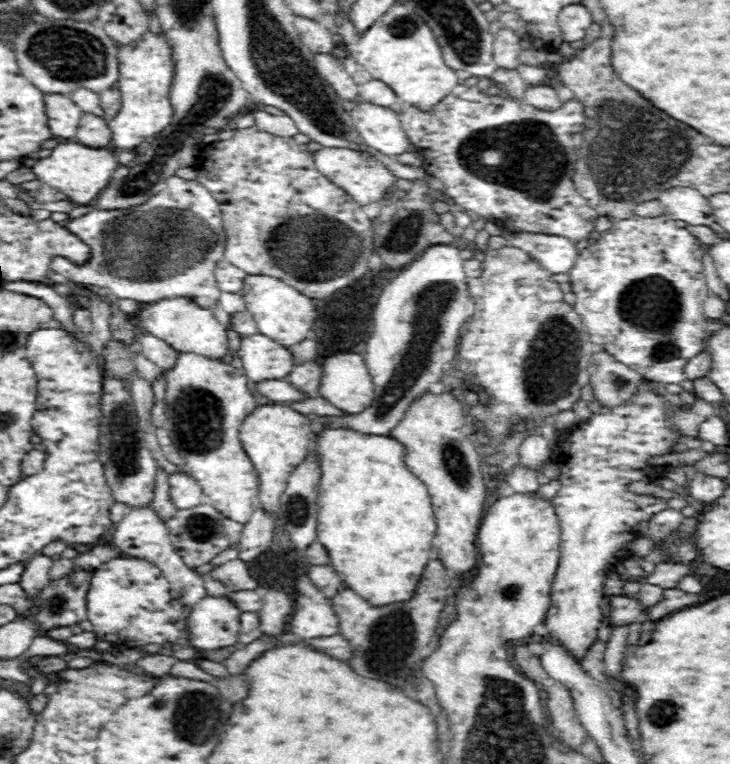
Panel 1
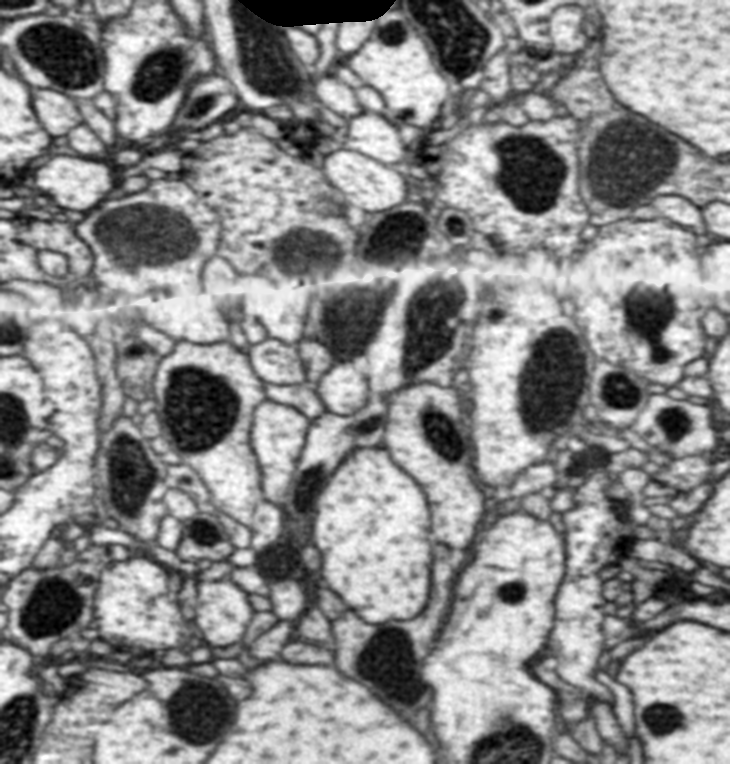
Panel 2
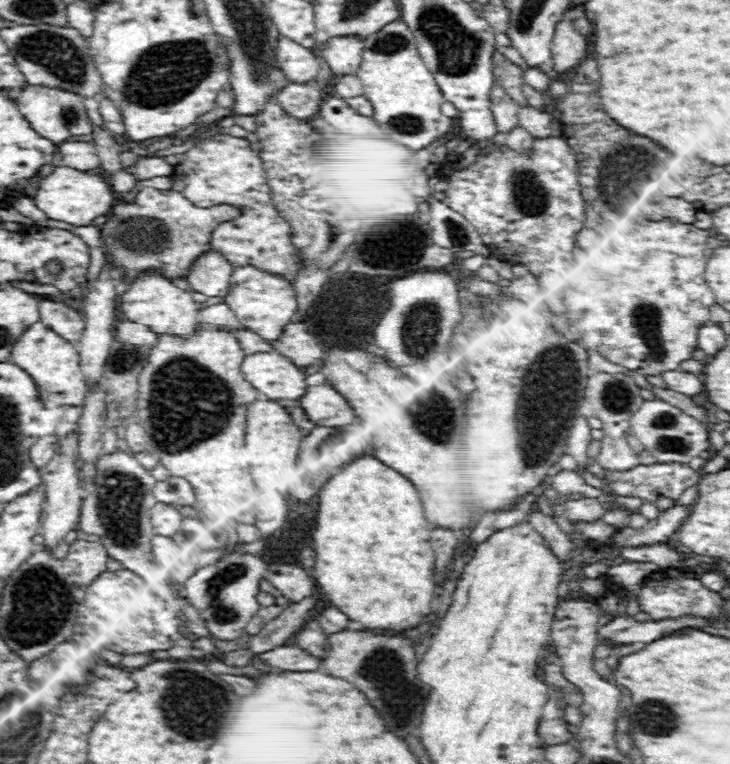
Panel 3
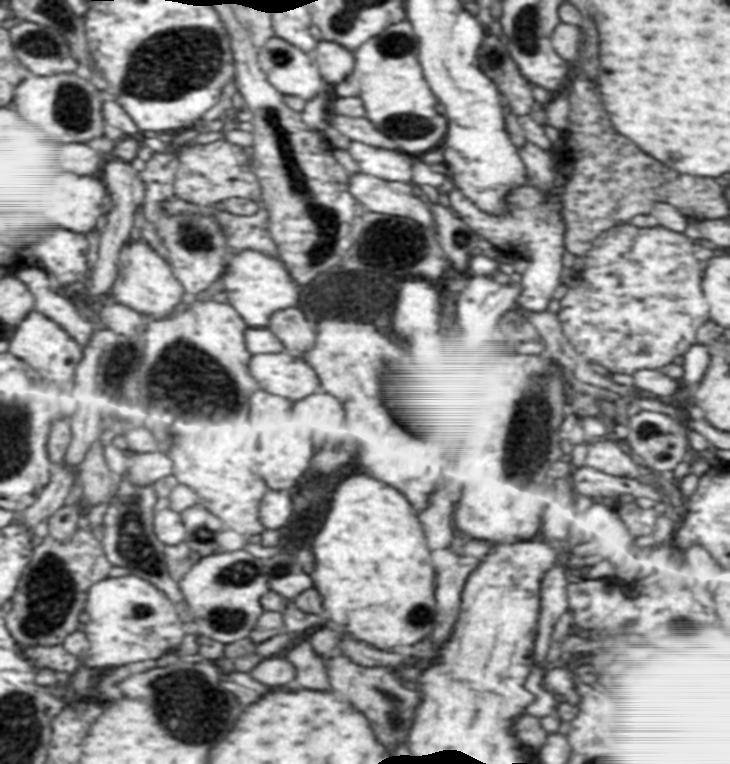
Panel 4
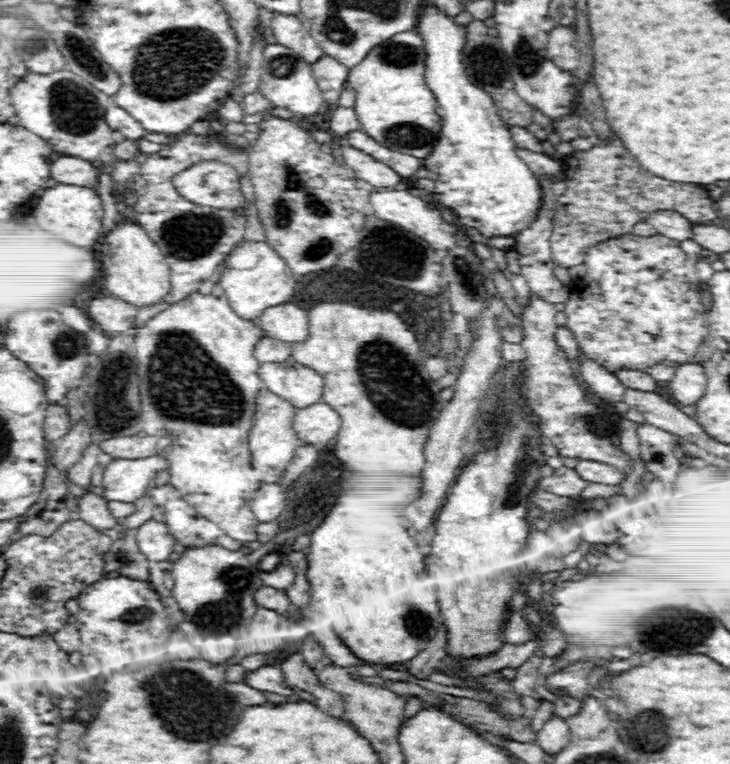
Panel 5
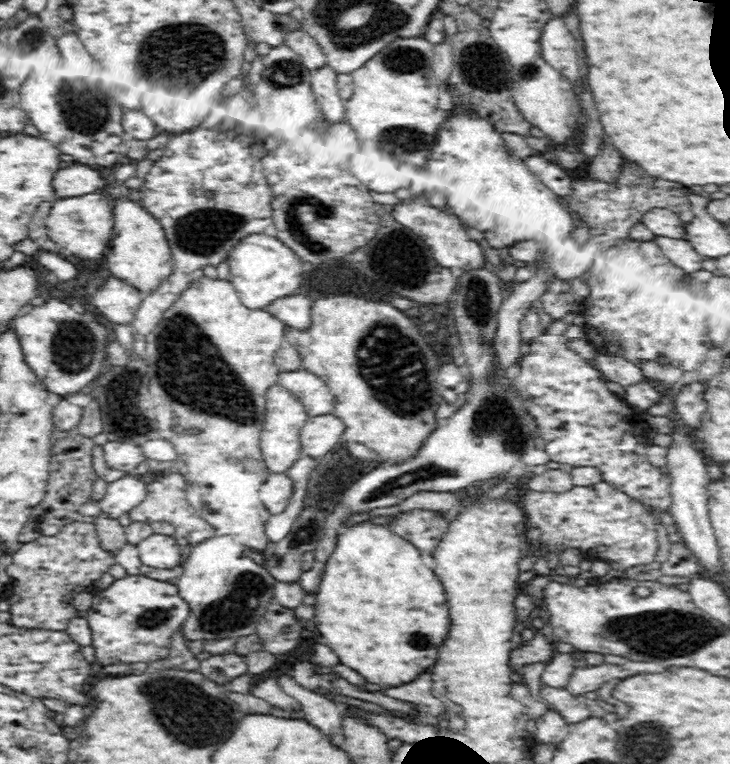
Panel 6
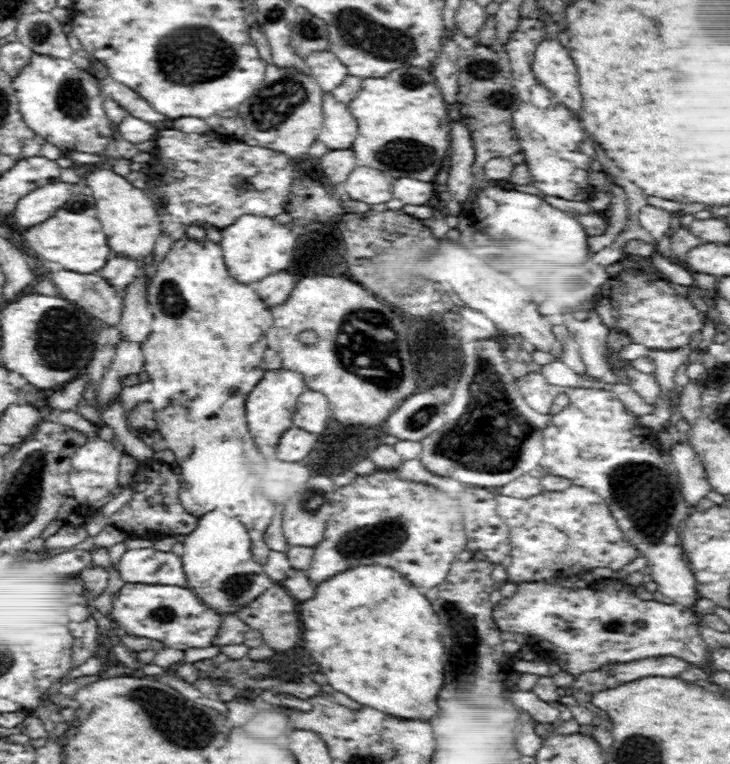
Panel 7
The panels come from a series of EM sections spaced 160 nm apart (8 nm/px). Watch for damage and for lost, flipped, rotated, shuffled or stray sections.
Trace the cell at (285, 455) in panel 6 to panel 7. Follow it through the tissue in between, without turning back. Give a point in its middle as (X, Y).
(270, 406)

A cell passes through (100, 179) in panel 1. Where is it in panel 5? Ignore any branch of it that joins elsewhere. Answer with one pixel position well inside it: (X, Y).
(74, 214)

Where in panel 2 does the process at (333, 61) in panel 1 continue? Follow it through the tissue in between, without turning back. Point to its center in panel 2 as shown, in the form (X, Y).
(340, 97)

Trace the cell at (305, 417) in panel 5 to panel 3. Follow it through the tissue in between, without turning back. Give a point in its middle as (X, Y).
(324, 406)

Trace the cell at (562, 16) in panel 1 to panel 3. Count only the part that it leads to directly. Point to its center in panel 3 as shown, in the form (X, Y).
(568, 46)

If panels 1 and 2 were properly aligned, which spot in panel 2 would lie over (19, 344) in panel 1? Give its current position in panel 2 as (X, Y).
(23, 343)

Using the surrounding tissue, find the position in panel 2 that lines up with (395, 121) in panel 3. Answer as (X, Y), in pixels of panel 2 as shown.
(396, 117)

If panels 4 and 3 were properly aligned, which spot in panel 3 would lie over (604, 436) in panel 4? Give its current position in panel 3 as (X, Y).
(614, 433)

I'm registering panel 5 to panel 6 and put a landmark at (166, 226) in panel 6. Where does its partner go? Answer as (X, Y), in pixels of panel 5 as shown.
(155, 225)

